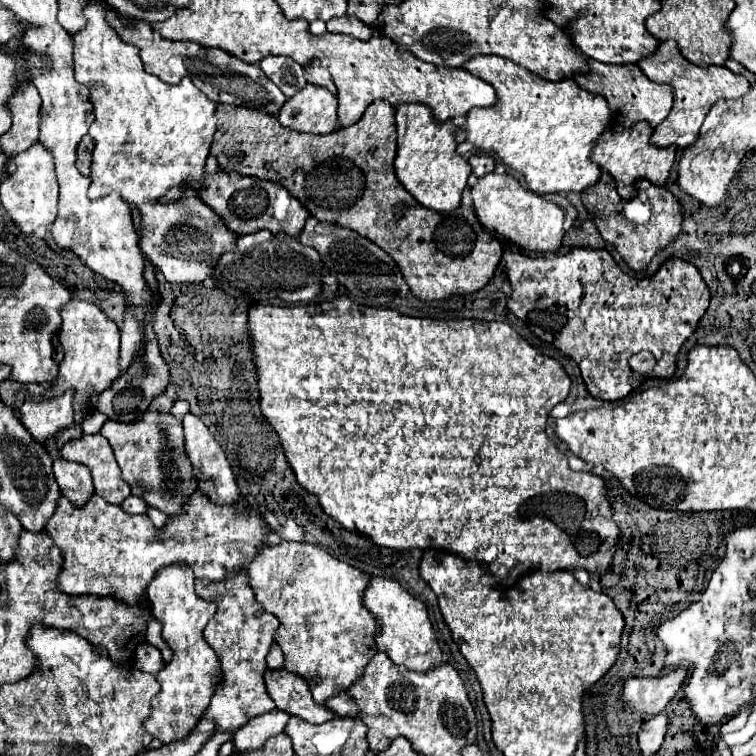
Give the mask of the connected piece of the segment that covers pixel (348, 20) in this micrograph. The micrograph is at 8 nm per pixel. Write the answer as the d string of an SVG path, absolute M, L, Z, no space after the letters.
M337 16L337 18L331 18L327 22L327 30L329 32L349 34L349 36L359 38L363 42L367 42L373 36L373 28L369 24L363 24L363 20L359 20L357 16Z

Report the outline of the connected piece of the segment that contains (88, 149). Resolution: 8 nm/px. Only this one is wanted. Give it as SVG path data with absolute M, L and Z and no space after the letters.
M85 136L79 144L77 150L77 168L83 176L89 176L89 166L91 166L91 152L93 152L93 140L89 136Z

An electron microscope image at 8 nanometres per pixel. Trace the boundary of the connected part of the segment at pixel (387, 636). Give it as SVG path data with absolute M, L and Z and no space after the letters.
M371 576L367 590L363 594L363 606L375 616L379 632L375 634L375 642L381 652L387 652L395 664L403 664L415 672L427 672L435 664L441 662L441 648L435 640L427 608L423 602L415 600L409 592L405 592L395 580L387 580L381 576Z

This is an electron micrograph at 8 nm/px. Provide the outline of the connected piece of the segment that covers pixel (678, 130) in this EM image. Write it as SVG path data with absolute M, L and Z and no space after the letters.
M665 40L659 44L659 48L655 50L655 54L645 56L643 60L639 60L637 64L643 74L659 84L669 84L673 88L675 100L673 100L673 108L669 112L669 116L655 126L653 136L651 136L651 144L655 146L679 146L685 148L689 144L693 144L699 136L699 128L707 116L707 112L711 110L711 106L715 104L715 100L719 98L741 98L747 90L749 90L749 82L745 76L733 74L731 70L727 70L725 66L695 66L689 60L685 60L677 48L675 40Z

